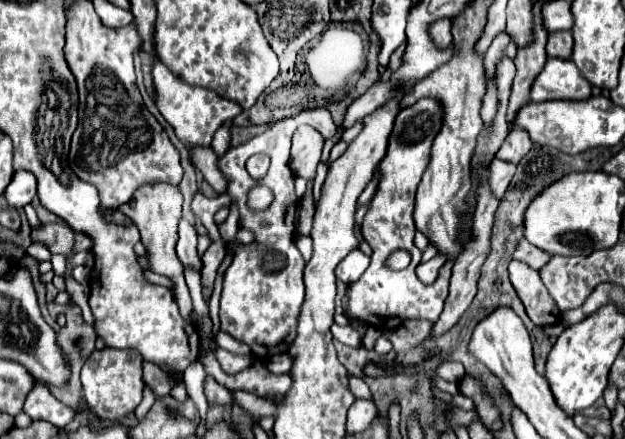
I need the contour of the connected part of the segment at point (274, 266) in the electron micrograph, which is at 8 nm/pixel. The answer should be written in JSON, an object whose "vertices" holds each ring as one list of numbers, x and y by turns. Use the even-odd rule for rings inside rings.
{"vertices":[[310,109,302,111,296,117,274,123,262,135,230,149,222,159,218,159,220,169,230,181,228,195,234,201,238,201,240,227,252,225,252,231,258,237,258,241,252,245,234,247,232,265,224,273,224,289,220,297,220,323,222,331,246,343,258,361,268,361,280,343,292,343,296,339,296,323,304,303,303,270,306,262,295,244,294,219,298,199,294,195,294,173,288,167,292,133,298,125,304,123,320,131,324,139,336,135,338,129,328,109],[254,153,266,153,270,157,270,171,262,179,252,179,246,171,246,161],[254,185,266,185,274,195,274,201,264,211,252,211,248,207,248,191]]}

